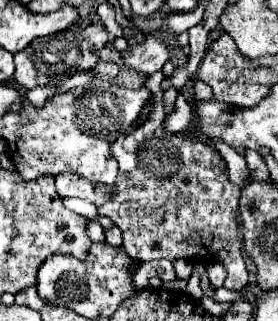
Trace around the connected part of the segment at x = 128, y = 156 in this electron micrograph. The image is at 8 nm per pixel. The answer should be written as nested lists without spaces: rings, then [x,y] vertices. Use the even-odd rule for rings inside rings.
[[[162,71],[146,77],[144,85],[154,95],[154,107],[148,121],[128,135],[120,135],[120,139],[112,143],[112,157],[120,165],[116,183],[100,185],[80,175],[62,173],[56,177],[56,189],[62,197],[92,201],[98,215],[112,219],[122,229],[124,249],[136,261],[186,259],[198,261],[206,267],[222,263],[228,271],[224,287],[230,291],[242,291],[250,283],[250,275],[242,259],[242,239],[236,225],[240,189],[230,183],[224,173],[226,161],[214,147],[194,137],[166,133],[162,129],[166,117],[160,89],[162,79]]]

